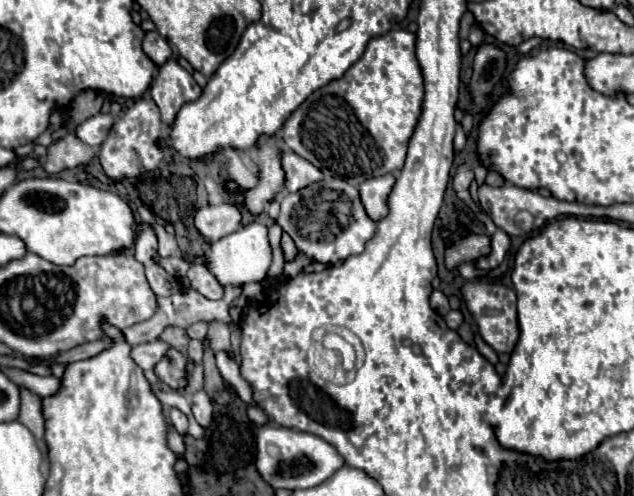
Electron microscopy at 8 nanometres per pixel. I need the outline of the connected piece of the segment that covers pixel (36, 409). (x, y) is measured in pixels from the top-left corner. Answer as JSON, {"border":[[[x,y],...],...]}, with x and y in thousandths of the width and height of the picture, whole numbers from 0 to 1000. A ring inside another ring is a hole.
{"border":[[[33,786],[33,831],[30,831],[30,851],[39,855],[49,875],[62,887],[62,903],[74,911],[74,895],[68,887],[68,831],[65,831],[65,802],[49,794],[46,786]]]}

